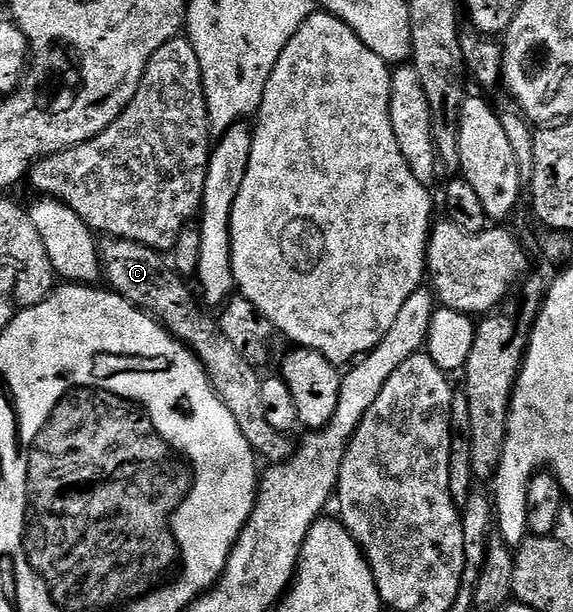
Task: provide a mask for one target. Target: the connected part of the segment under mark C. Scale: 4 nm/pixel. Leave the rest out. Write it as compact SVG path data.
M113 238L101 241L100 255L105 283L110 283L107 285L128 303L136 305L143 312L149 312L162 327L168 329L194 353L206 371L215 394L222 399L224 406L228 406L228 410L232 410L232 418L236 418L240 432L244 438L248 438L250 449L270 464L289 460L292 455L291 437L280 430L272 430L268 418L264 418L264 404L260 402L263 377L258 376L259 369L240 358L240 353L232 347L232 342L224 338L217 319L213 315L210 317L205 312L207 309L194 301L189 286L166 265L167 257L136 242Z

